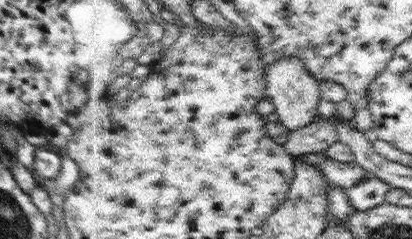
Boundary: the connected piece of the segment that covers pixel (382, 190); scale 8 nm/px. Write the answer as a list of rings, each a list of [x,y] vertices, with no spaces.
[[[367,174],[367,178],[348,190],[349,199],[359,212],[370,211],[385,204],[391,184],[378,175]]]

